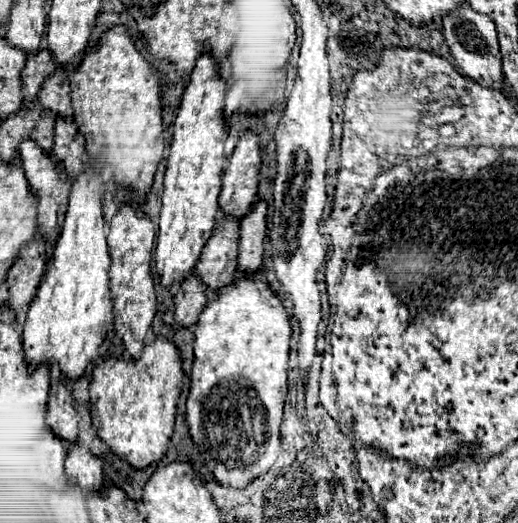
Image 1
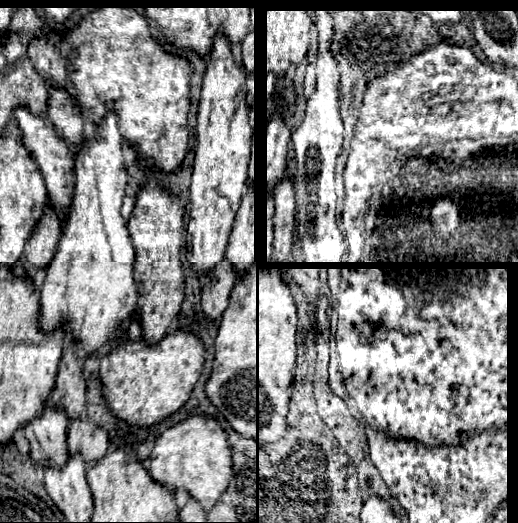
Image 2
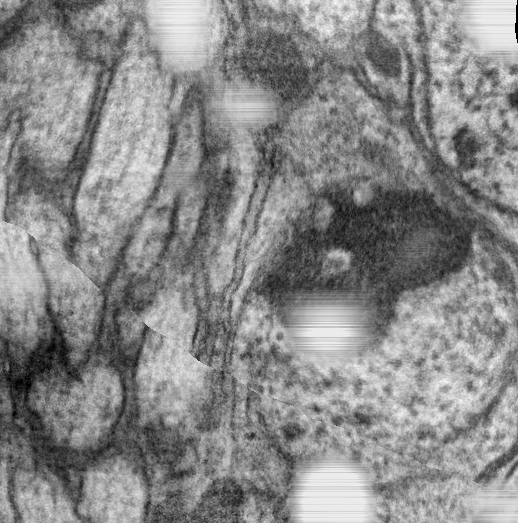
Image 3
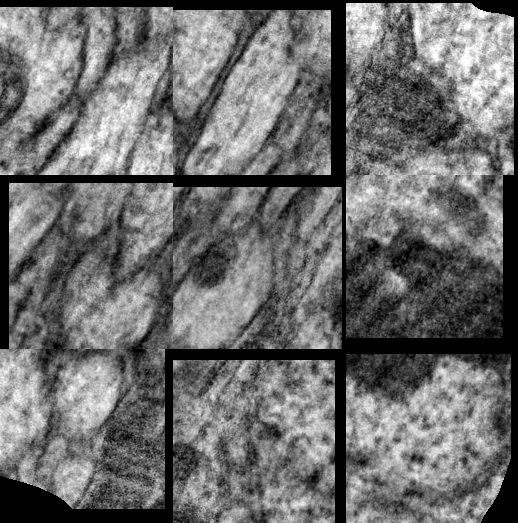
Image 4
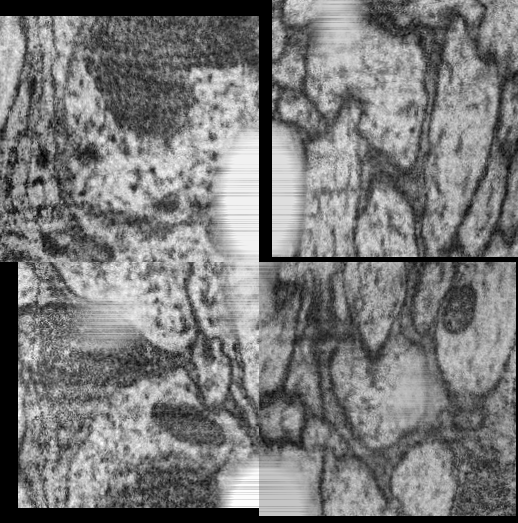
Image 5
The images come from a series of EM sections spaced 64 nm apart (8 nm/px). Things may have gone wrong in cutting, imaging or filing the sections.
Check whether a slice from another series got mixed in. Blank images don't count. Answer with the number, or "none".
none

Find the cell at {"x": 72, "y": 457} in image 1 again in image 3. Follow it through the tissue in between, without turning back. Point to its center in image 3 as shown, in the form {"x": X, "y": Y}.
{"x": 14, "y": 444}

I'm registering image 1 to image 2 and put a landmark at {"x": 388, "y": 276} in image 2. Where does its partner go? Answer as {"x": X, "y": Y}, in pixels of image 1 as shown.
{"x": 390, "y": 288}

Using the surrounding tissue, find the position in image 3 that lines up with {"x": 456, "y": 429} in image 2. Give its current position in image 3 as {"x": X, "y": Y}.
{"x": 395, "y": 477}

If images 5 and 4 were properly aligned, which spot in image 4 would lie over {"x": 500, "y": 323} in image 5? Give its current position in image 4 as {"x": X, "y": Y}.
{"x": 246, "y": 296}

